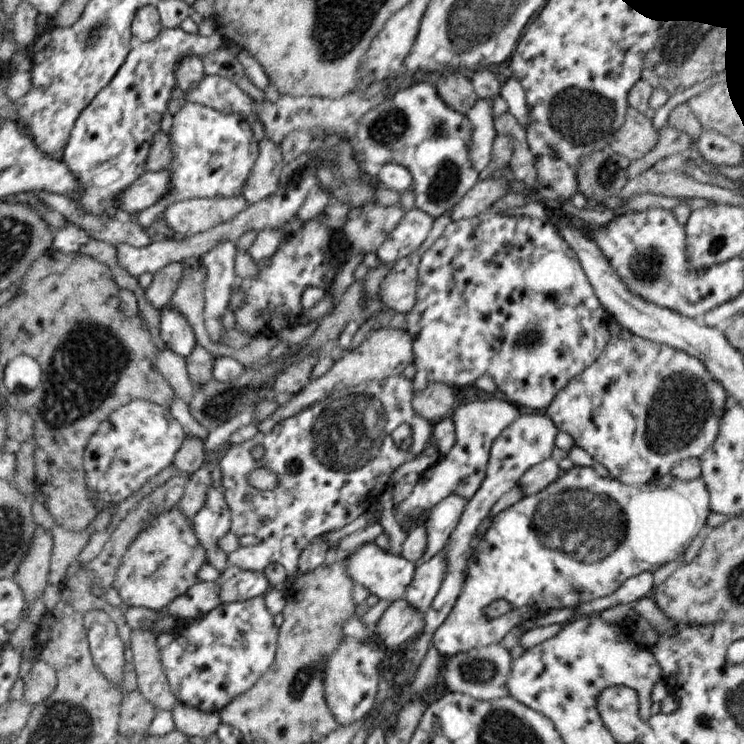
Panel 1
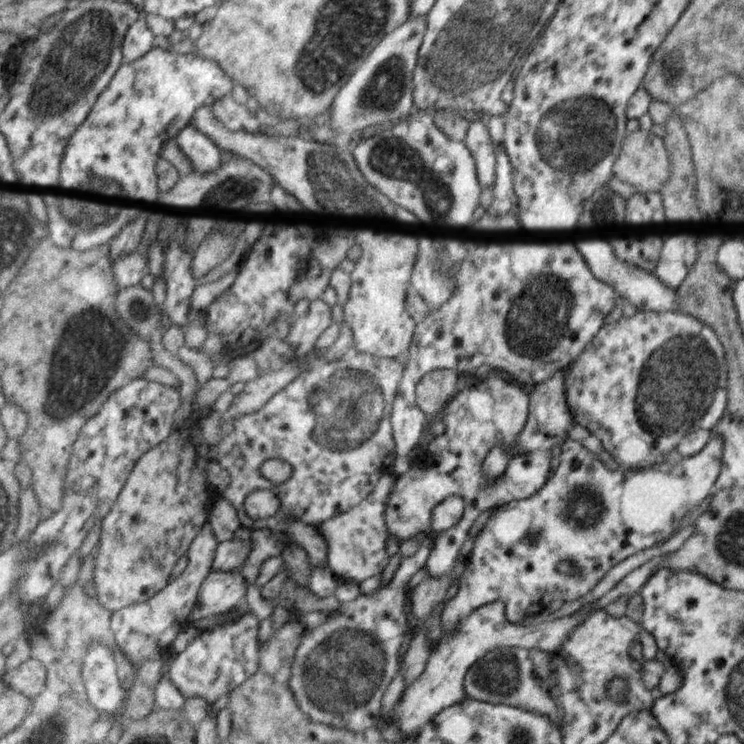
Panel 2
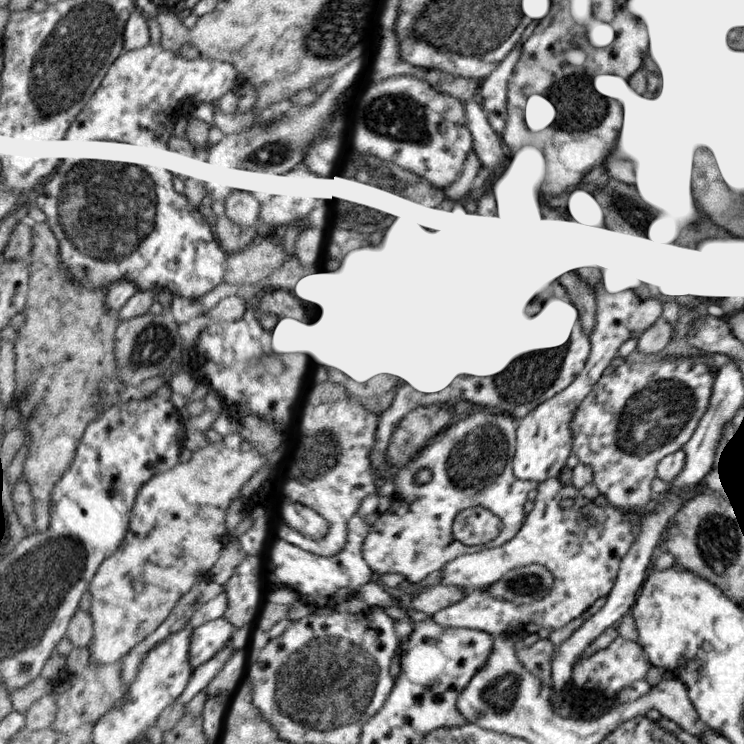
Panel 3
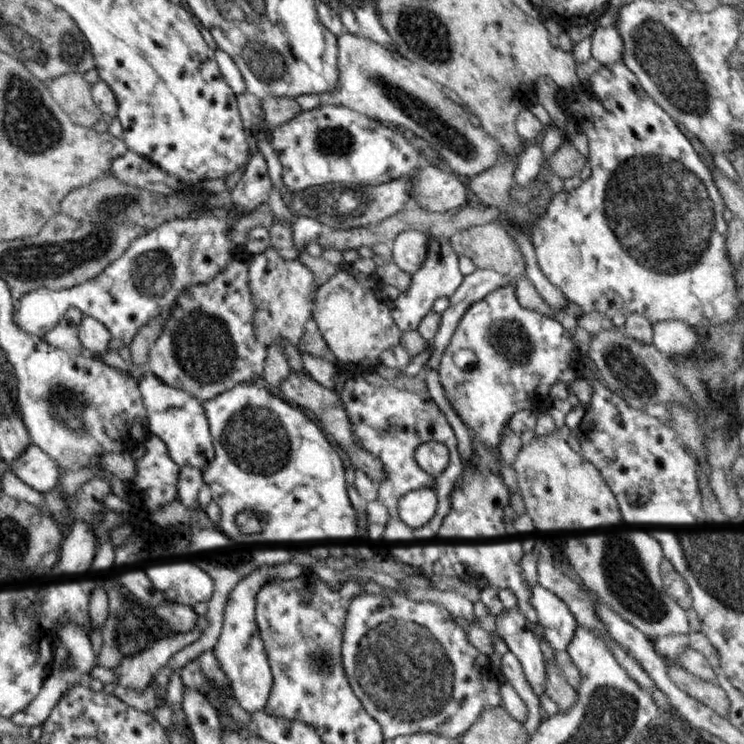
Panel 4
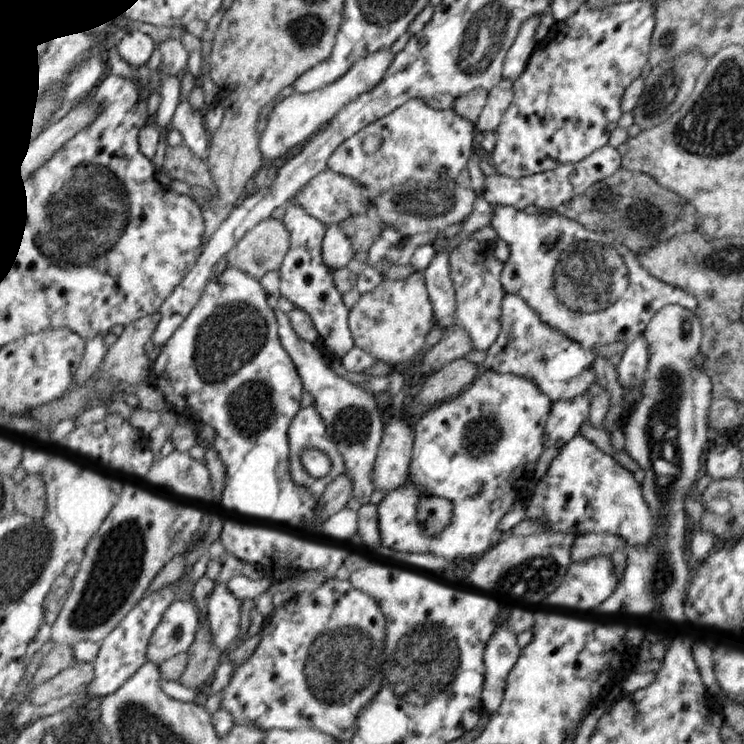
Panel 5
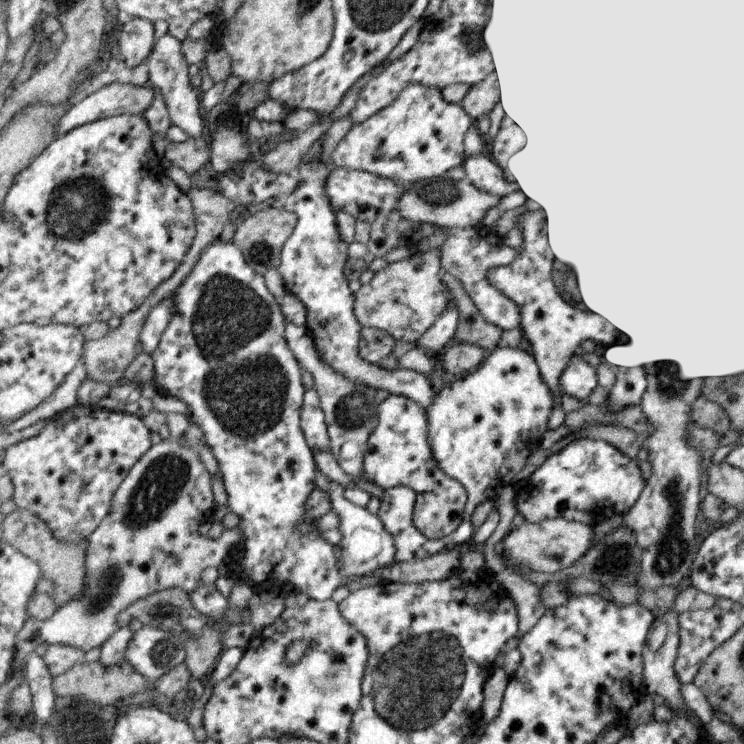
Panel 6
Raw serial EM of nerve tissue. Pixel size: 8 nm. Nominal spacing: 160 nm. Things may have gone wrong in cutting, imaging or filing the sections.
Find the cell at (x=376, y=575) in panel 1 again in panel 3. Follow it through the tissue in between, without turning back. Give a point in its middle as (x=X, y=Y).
(x=322, y=580)

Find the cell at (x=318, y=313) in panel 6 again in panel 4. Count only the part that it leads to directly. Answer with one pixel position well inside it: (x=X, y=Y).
(x=438, y=276)

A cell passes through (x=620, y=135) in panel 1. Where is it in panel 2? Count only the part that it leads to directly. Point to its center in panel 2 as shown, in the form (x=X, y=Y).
(x=643, y=160)

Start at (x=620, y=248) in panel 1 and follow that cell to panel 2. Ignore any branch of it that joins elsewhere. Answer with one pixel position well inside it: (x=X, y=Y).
(x=734, y=256)

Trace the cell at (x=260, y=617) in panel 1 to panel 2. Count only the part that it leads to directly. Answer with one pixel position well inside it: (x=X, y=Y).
(x=220, y=660)

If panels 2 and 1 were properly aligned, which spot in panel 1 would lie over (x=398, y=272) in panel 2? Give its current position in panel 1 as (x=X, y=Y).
(x=395, y=296)

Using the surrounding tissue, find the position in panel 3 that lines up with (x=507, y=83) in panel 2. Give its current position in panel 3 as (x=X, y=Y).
(x=508, y=47)

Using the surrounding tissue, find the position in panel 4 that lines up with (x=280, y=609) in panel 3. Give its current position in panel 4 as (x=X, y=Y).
(x=439, y=584)

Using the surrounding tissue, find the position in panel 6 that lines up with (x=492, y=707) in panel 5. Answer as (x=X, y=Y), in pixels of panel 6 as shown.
(x=489, y=718)

